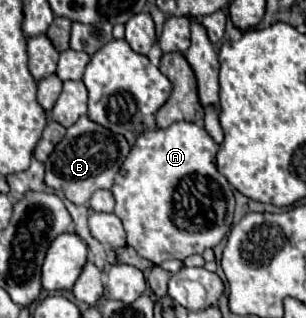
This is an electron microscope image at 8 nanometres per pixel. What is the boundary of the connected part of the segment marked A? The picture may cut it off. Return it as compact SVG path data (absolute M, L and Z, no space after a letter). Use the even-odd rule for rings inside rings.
M177 122L163 130L143 132L137 138L115 176L111 192L115 196L115 216L123 222L127 232L127 246L135 248L139 256L153 264L163 264L171 258L185 260L191 254L203 254L207 248L217 246L229 232L235 198L231 184L215 168L217 150L219 144L211 140L205 128L199 128L193 122Z

